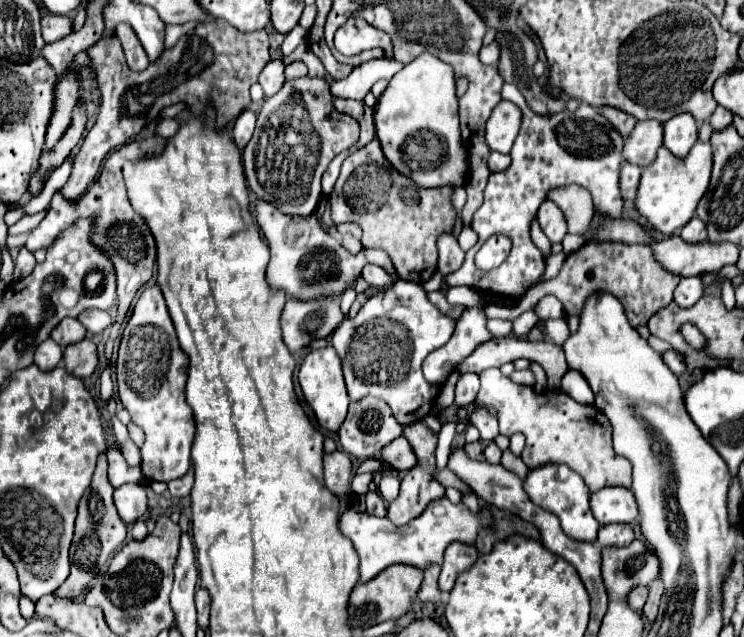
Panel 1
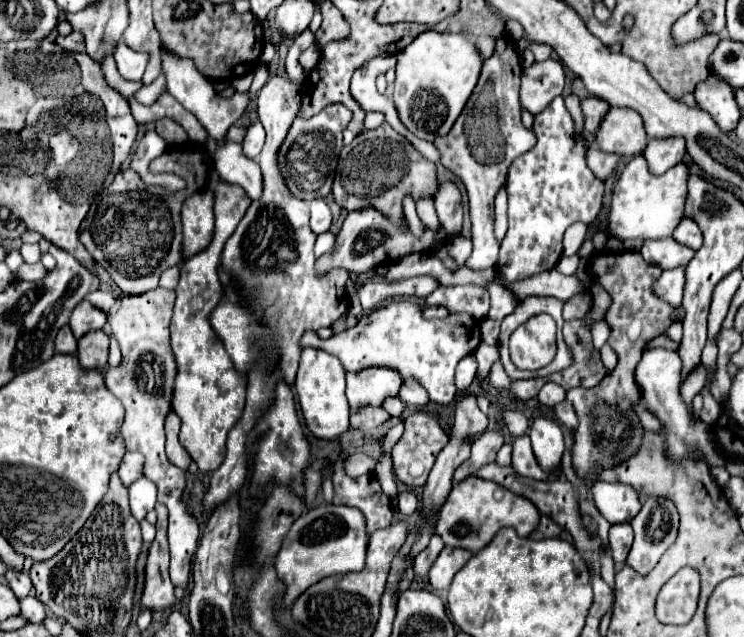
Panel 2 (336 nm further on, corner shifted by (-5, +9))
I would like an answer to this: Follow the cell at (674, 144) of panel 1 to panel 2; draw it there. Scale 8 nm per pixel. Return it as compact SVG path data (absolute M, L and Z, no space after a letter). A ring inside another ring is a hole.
M650 139L642 151L652 175L662 175L682 161L686 153L684 139Z

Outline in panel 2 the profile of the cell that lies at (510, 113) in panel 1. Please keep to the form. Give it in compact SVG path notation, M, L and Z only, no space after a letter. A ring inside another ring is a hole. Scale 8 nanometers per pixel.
M546 59L542 63L534 63L522 73L522 89L520 103L536 115L542 111L554 97L558 97L564 89L564 67L560 61Z

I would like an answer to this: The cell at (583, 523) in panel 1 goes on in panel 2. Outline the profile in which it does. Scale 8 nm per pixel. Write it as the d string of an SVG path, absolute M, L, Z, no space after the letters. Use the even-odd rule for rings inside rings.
M550 415L536 417L530 427L530 439L534 455L542 469L554 471L560 465L564 453L564 437L560 423Z

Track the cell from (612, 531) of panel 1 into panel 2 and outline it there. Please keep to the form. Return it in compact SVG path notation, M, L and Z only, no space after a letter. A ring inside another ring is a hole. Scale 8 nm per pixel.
M618 523L610 527L610 551L616 565L622 565L626 561L632 541L634 541L634 535L632 535L630 523Z

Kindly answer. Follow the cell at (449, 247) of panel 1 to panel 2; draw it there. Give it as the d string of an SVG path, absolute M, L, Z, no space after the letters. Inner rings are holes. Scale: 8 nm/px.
M454 181L438 183L438 191L434 195L434 205L442 227L456 235L462 229L462 195Z

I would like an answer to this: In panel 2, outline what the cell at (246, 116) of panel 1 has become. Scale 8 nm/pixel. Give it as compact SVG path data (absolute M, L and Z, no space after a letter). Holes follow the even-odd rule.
M254 121L250 127L248 127L248 133L246 133L246 139L244 139L244 155L248 159L256 159L264 147L264 139L266 139L266 133L264 133L264 127Z

